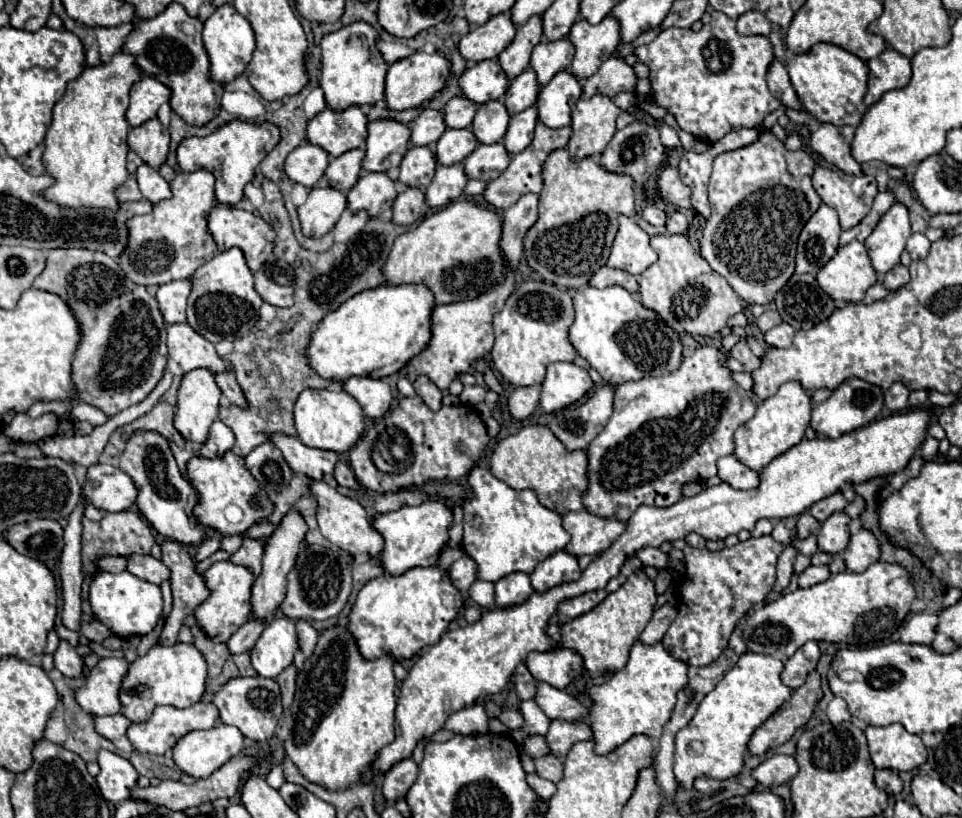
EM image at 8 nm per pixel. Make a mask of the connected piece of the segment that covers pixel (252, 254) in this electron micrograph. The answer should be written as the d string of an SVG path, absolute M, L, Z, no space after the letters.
M215 206L207 216L207 228L209 228L209 234L213 236L213 240L217 242L219 250L229 250L229 248L237 246L245 254L247 266L253 272L265 264L267 256L271 254L271 250L275 246L273 228L259 214L247 212L247 210L241 210L235 206Z

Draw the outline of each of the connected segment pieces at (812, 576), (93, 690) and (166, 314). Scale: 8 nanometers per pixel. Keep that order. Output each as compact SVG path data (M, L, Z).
M809 566L799 574L799 588L811 588L819 582L825 582L831 576L827 566Z
M101 658L95 668L91 668L85 684L75 690L77 704L93 716L117 714L121 680L127 674L129 662L125 658Z
M175 280L169 284L159 286L159 308L163 314L163 320L167 324L185 322L185 308L187 308L187 296L191 292L189 280Z

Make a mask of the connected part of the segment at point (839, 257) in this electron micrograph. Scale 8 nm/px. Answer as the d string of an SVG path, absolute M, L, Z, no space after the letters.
M853 240L847 246L841 246L837 254L817 272L817 284L835 302L861 302L869 286L877 284L877 274L869 262L867 248L863 246L863 242Z

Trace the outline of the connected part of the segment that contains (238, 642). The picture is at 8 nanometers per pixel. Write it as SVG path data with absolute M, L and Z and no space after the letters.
M253 618L247 620L247 622L227 640L227 650L229 650L231 654L249 652L249 650L255 646L255 642L257 642L257 638L261 636L261 632L263 632L265 626L267 626L267 622L261 624L261 622L253 620Z

